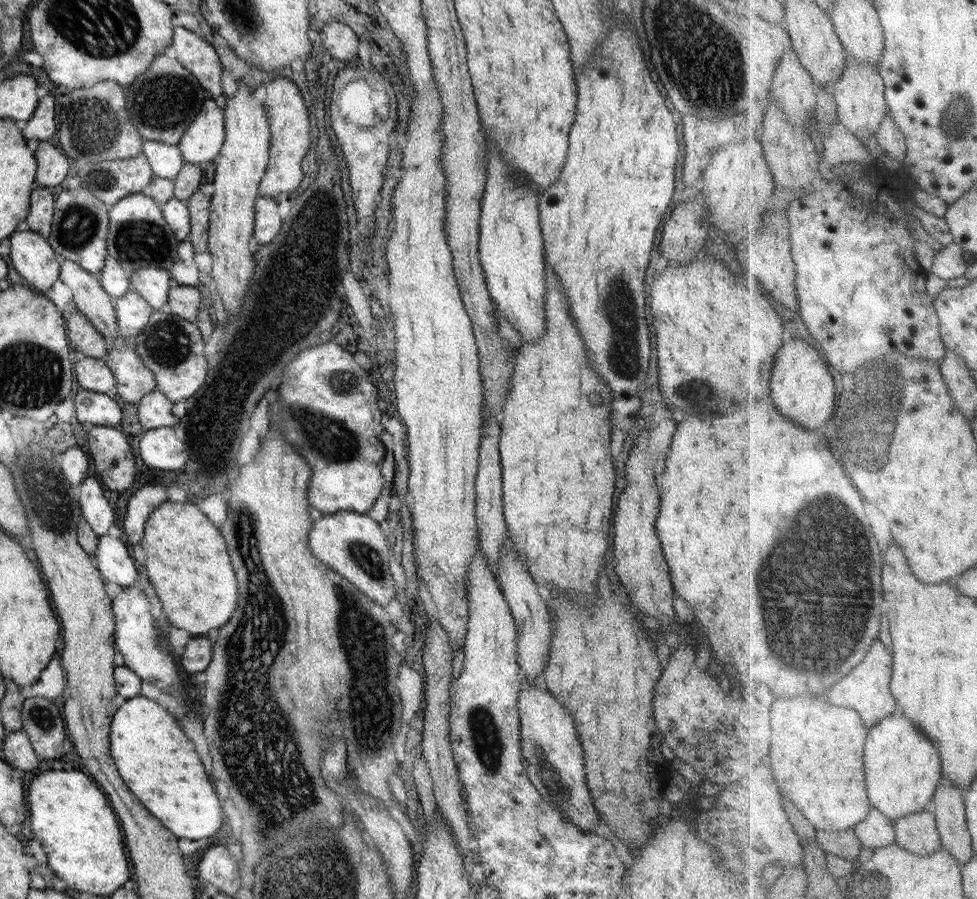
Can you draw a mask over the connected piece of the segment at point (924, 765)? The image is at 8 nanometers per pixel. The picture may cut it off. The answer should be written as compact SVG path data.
M901 711L870 729L866 769L869 774L868 793L873 800L873 807L882 810L894 822L910 814L926 811L926 806L935 801L935 794L946 779L939 747L924 729L920 729Z

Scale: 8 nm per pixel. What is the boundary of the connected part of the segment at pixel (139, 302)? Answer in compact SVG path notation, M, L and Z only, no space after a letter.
M130 289L121 298L111 298L114 304L117 330L122 337L132 339L149 324L150 315L155 311L135 291Z

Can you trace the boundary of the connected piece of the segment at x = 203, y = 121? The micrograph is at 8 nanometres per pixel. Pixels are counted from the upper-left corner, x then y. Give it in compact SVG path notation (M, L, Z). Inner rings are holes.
M206 99L180 138L178 146L185 162L194 165L206 160L212 162L224 144L224 130L223 110L214 99Z

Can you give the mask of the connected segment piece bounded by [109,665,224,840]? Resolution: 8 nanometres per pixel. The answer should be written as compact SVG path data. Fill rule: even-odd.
M126 665L114 667L117 691L125 698L114 714L110 753L136 798L178 838L200 840L216 834L222 826L222 806L206 770L176 718L156 701L140 695L142 679Z

